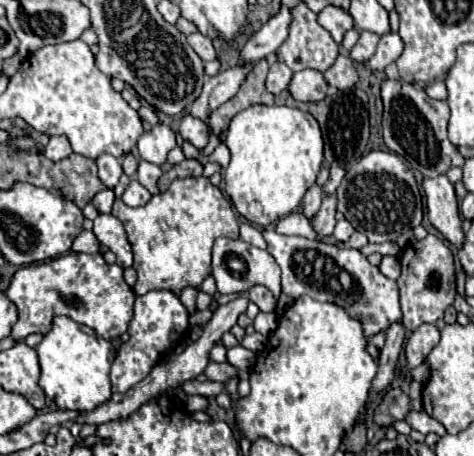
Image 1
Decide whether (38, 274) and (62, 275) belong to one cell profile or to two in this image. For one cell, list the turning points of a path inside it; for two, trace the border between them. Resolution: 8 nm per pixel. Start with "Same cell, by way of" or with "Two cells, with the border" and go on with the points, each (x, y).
Same cell, by way of (48, 275)

